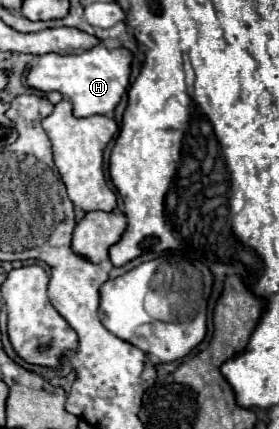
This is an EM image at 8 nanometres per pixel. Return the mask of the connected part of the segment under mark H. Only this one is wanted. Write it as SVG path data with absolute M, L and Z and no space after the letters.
M102 44L94 46L76 56L60 56L60 54L44 54L38 64L28 74L28 86L52 92L58 90L62 96L70 98L74 104L76 118L88 118L94 114L112 114L120 104L122 96L128 90L132 74L132 52L126 48L108 50Z

